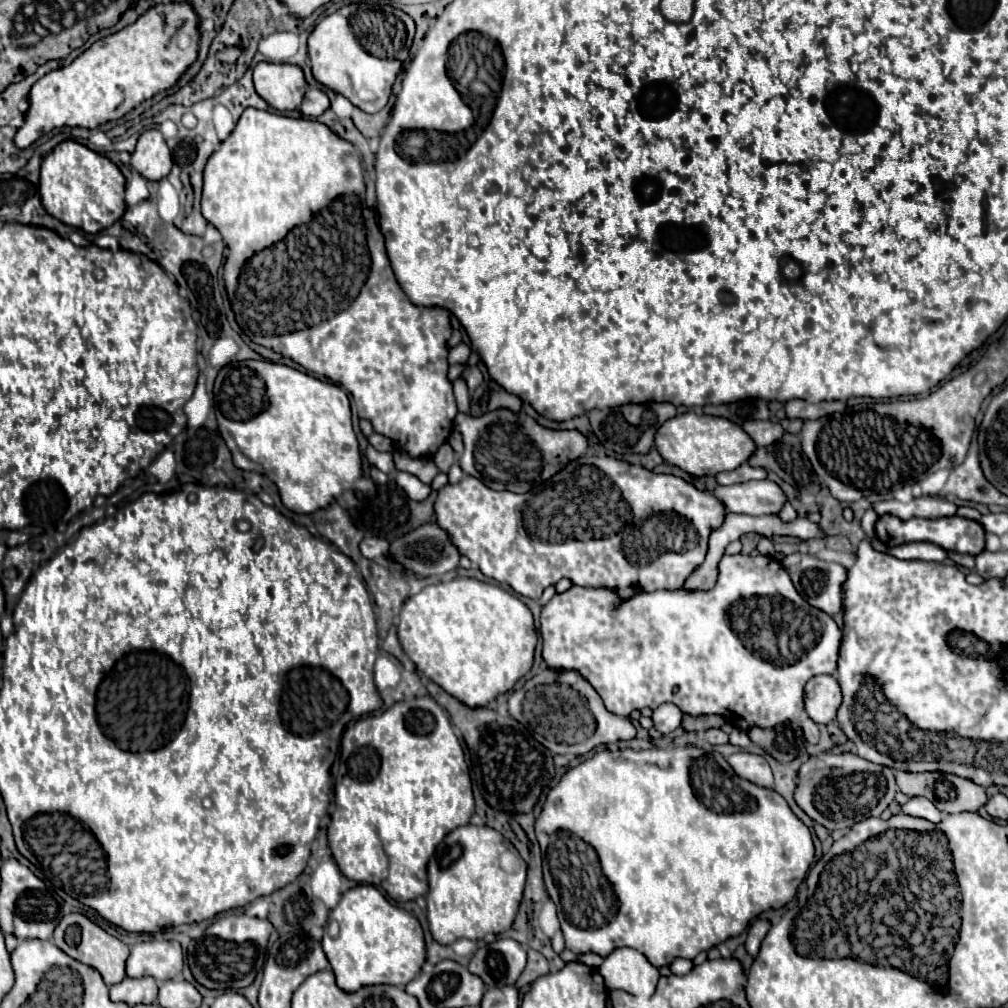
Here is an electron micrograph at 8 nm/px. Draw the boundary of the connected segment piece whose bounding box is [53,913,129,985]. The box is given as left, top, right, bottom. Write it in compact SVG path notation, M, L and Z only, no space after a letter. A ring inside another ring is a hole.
M69 913L59 921L55 935L53 935L53 943L61 951L65 951L69 957L73 957L85 965L95 967L103 975L103 981L107 985L121 983L127 975L125 973L125 961L129 957L129 947L125 943L121 943L119 939L115 939L113 935L109 935L107 931L103 931L101 927L97 927L93 921L89 921L81 913Z

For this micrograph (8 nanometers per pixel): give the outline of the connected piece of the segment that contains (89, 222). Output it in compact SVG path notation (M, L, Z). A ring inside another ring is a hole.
M77 141L59 143L41 163L41 201L49 215L85 233L101 233L125 213L125 177L101 153Z

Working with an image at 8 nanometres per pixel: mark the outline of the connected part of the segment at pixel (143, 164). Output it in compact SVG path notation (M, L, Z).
M149 129L139 137L137 149L131 155L131 165L149 181L159 181L169 175L173 165L171 151L157 129Z

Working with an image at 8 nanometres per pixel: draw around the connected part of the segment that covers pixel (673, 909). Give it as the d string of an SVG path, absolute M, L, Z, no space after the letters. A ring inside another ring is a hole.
M693 745L673 747L673 749L641 749L641 751L635 751L635 749L609 751L609 749L605 749L605 751L595 753L589 759L585 759L577 767L567 769L567 773L563 773L559 783L547 793L541 815L535 819L535 835L537 835L541 853L549 865L549 875L551 875L549 893L553 895L553 901L557 905L557 915L561 921L561 931L565 935L565 945L573 953L577 953L577 955L597 953L601 957L607 957L617 947L633 947L633 949L641 951L649 959L649 963L655 967L671 965L671 961L677 957L693 959L699 951L707 951L713 945L727 941L729 937L737 937L749 925L749 919L753 919L755 915L759 915L761 911L765 911L769 907L779 909L795 897L797 887L803 881L803 877L807 875L807 869L811 867L813 855L815 855L809 829L791 813L789 805L785 803L785 799L779 793L775 793L773 789L757 787L757 785L741 779L731 769L731 765L725 761L725 757L721 753L705 751L705 755L703 755L703 751L705 749L697 749ZM585 855L597 855L597 861L585 863Z

